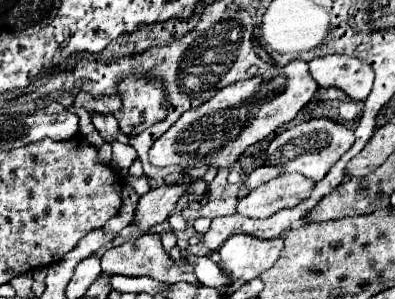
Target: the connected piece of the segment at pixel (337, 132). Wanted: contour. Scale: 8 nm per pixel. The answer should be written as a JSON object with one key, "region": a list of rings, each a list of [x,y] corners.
{"region":[[[312,119],[306,123],[300,123],[292,129],[282,131],[276,135],[276,139],[270,143],[266,151],[266,163],[270,163],[270,157],[296,157],[296,159],[282,159],[282,163],[276,161],[276,167],[282,167],[284,171],[300,171],[312,181],[322,181],[330,167],[354,145],[354,131],[346,129],[344,125],[332,123],[330,119]]]}

